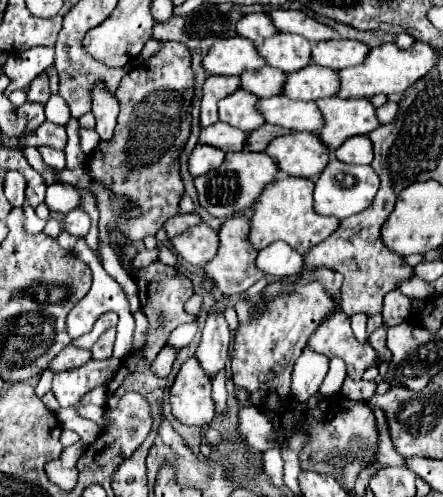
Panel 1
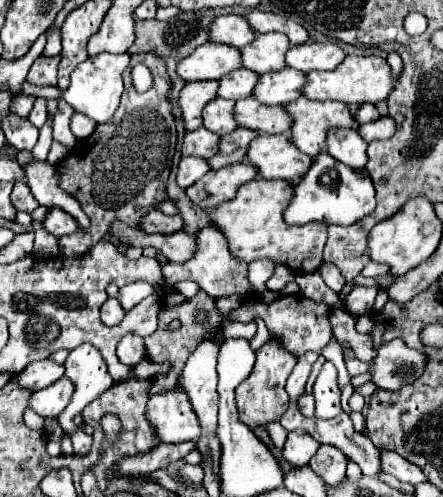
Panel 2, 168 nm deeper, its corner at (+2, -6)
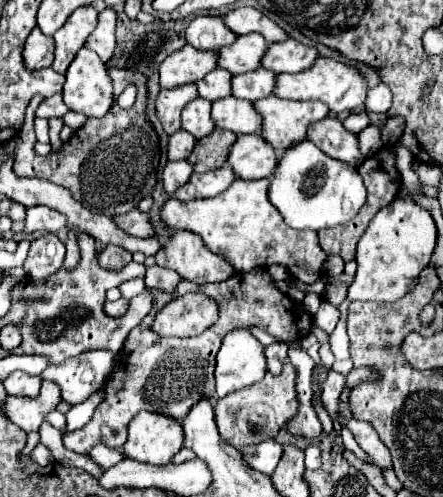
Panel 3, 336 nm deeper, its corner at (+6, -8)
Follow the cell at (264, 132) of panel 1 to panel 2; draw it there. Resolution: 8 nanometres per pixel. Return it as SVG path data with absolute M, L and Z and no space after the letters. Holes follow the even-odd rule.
M236 128L234 132L222 136L222 142L220 142L220 152L208 160L208 164L218 170L222 166L228 166L228 164L236 164L236 162L244 162L246 158L246 152L248 152L248 146L250 142L258 138L258 132L254 130L248 130L248 128Z

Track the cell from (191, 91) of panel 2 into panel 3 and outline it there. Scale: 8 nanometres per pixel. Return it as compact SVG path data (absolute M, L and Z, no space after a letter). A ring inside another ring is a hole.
M184 84L182 88L172 90L160 90L156 98L156 116L162 122L166 134L174 134L180 130L180 112L194 98L198 98L194 84Z

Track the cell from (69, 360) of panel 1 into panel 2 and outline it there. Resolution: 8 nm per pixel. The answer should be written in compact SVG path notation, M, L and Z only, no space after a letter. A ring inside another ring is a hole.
M46 358L46 360L30 362L30 366L26 366L20 372L18 384L36 392L36 390L42 390L44 386L50 386L52 382L56 382L62 376L64 376L64 366Z

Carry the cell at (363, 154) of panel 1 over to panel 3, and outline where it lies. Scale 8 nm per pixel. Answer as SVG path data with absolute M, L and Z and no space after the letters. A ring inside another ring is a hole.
M326 118L320 122L310 124L308 138L330 158L346 162L350 166L360 166L364 156L358 150L356 136L348 132L340 120Z

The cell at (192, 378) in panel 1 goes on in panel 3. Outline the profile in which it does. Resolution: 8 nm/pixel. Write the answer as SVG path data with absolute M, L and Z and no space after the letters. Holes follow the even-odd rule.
M140 412L128 428L124 456L146 464L170 464L172 456L182 448L182 426L174 418Z

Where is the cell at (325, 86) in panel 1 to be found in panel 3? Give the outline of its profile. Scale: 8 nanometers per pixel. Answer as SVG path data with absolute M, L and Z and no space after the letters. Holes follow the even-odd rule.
M256 68L254 72L246 72L242 76L232 76L232 94L236 98L256 102L272 94L274 78L276 74L268 72L266 68Z

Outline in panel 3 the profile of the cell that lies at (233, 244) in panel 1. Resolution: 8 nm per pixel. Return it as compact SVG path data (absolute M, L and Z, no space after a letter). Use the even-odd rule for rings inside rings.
M176 230L154 258L158 266L172 268L184 280L192 280L196 284L222 282L234 274L234 268L230 268L222 256L210 252L202 244L202 238L186 230Z

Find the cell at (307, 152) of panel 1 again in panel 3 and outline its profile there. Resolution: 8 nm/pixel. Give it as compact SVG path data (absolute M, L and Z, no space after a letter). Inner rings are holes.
M242 134L230 146L228 164L242 180L272 178L278 164L276 150L262 140L260 134Z

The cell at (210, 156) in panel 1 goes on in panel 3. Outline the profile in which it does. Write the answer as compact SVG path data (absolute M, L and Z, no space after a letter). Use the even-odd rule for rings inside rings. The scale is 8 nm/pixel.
M186 160L180 162L168 162L164 172L162 172L162 184L168 196L174 196L174 192L186 184L186 180L192 174L192 166Z

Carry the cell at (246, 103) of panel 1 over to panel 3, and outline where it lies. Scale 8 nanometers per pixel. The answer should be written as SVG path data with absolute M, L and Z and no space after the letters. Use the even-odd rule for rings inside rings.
M196 98L182 110L182 130L190 132L194 138L208 136L214 130L214 122L210 116L212 102Z

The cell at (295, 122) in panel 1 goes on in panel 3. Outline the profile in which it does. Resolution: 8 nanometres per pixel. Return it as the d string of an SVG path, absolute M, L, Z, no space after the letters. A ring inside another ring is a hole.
M226 96L222 100L212 102L212 120L218 128L232 130L234 134L260 132L262 126L262 118L254 110L252 102L234 96Z

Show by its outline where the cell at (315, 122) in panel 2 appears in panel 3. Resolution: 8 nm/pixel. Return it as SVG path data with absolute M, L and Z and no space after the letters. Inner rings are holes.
M276 96L256 100L254 110L262 116L262 138L280 154L306 138L310 122L328 116L328 108L320 102L294 102Z

